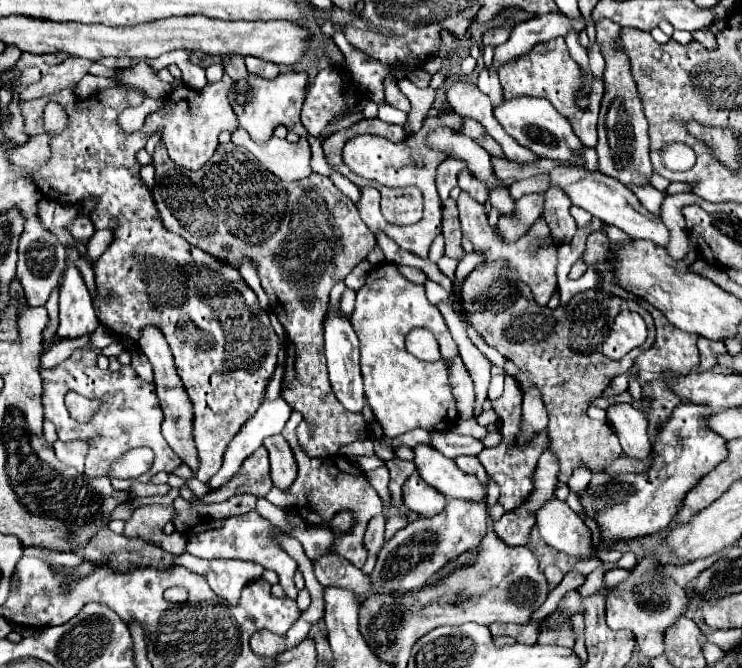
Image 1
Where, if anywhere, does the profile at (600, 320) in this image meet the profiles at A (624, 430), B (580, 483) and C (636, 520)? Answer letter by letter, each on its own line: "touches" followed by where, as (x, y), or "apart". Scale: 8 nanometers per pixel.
A: touches (616, 436)
B: touches (576, 467)
C: touches (599, 470)

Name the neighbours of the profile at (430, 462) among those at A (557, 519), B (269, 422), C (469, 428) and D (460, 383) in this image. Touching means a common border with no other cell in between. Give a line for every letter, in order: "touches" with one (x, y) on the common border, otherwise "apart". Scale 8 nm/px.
A: apart
B: apart
C: apart
D: apart

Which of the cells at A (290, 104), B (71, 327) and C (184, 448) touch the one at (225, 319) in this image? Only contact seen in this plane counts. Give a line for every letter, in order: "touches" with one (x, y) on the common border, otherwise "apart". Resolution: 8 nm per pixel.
A: touches (231, 106)
B: touches (95, 312)
C: touches (182, 386)

